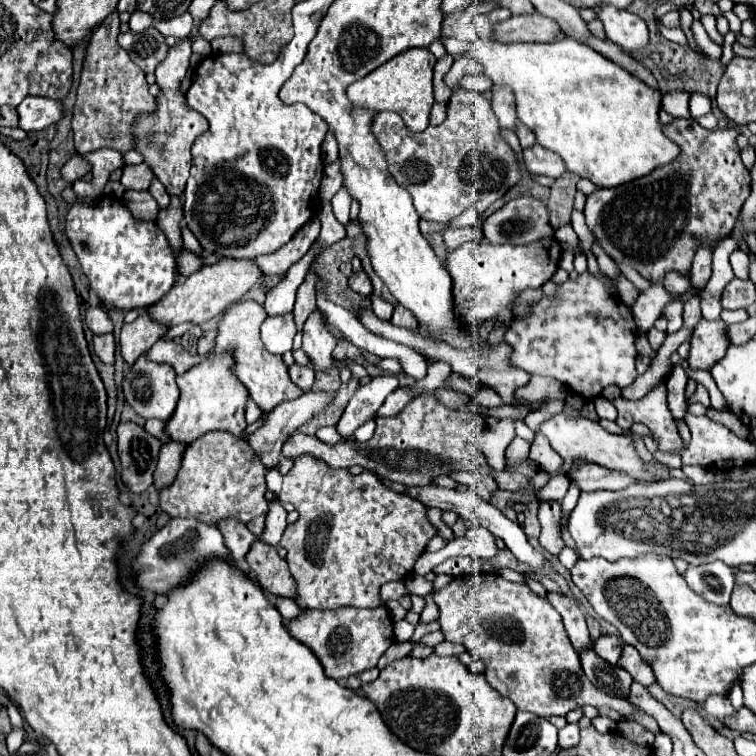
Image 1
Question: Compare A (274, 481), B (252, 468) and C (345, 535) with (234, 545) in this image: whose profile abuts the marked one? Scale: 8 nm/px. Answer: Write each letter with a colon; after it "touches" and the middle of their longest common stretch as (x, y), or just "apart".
A: apart
B: touches (232, 518)
C: apart

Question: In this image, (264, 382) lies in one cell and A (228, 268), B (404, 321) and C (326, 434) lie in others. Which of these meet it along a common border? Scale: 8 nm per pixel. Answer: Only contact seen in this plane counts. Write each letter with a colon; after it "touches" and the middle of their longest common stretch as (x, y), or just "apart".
A: touches (234, 302)
B: apart
C: apart

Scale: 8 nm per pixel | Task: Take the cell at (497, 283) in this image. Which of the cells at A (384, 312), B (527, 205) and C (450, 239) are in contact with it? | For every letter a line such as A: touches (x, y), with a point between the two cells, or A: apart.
A: apart
B: touches (513, 244)
C: touches (466, 242)

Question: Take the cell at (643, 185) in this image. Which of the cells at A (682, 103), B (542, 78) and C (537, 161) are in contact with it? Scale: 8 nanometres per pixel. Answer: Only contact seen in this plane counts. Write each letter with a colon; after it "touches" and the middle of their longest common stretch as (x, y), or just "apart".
A: touches (683, 117)
B: touches (653, 168)
C: apart

